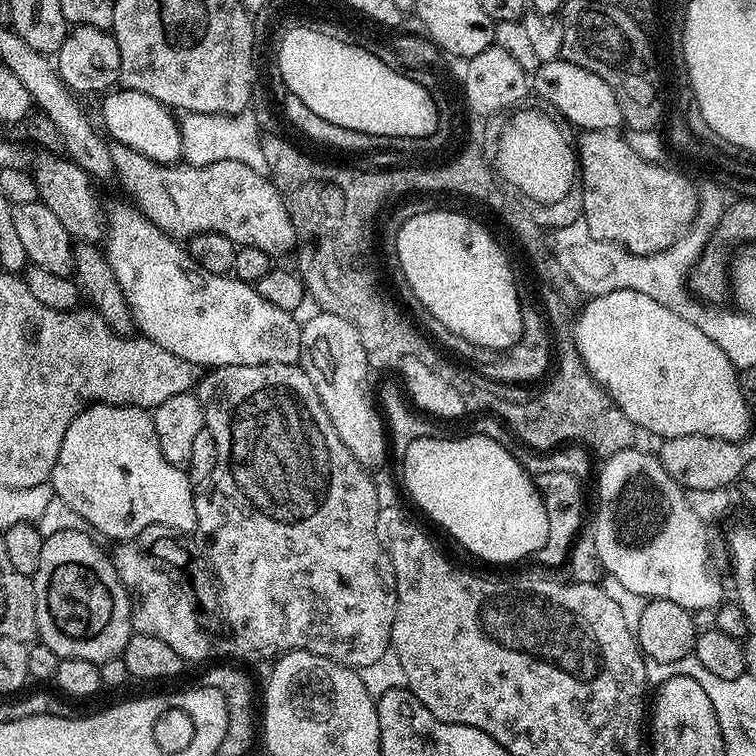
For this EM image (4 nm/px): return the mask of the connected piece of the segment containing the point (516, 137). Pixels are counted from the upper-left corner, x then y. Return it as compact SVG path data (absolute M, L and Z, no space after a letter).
M528 106L525 114L509 124L500 146L500 167L504 174L529 195L536 196L536 204L541 200L556 200L564 194L569 181L578 177L578 152L573 141L571 144L567 134L551 120L553 117L544 112Z

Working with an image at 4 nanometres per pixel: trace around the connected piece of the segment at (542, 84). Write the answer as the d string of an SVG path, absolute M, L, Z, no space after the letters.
M563 58L545 60L539 67L537 72L531 73L530 88L549 104L547 107L553 113L561 112L574 127L584 132L606 132L621 127L622 110L618 98L611 86L594 74L594 70L586 70Z

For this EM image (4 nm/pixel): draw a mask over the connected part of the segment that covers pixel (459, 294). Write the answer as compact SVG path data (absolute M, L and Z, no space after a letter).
M420 210L420 220L412 220L412 224L400 232L394 252L404 271L403 283L414 290L418 302L422 302L442 326L454 330L454 334L466 338L466 342L483 348L511 350L521 343L520 335L524 336L526 331L520 309L522 296L516 293L516 276L499 242L478 221L460 212Z

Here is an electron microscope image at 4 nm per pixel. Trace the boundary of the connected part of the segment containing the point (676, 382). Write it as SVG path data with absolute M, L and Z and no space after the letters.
M629 288L591 297L587 303L575 317L577 353L590 375L607 390L622 415L630 418L637 429L645 428L664 440L679 436L743 440L748 435L753 427L752 416L748 413L750 404L740 388L738 370L698 326L686 322L686 318L662 306L662 302Z

